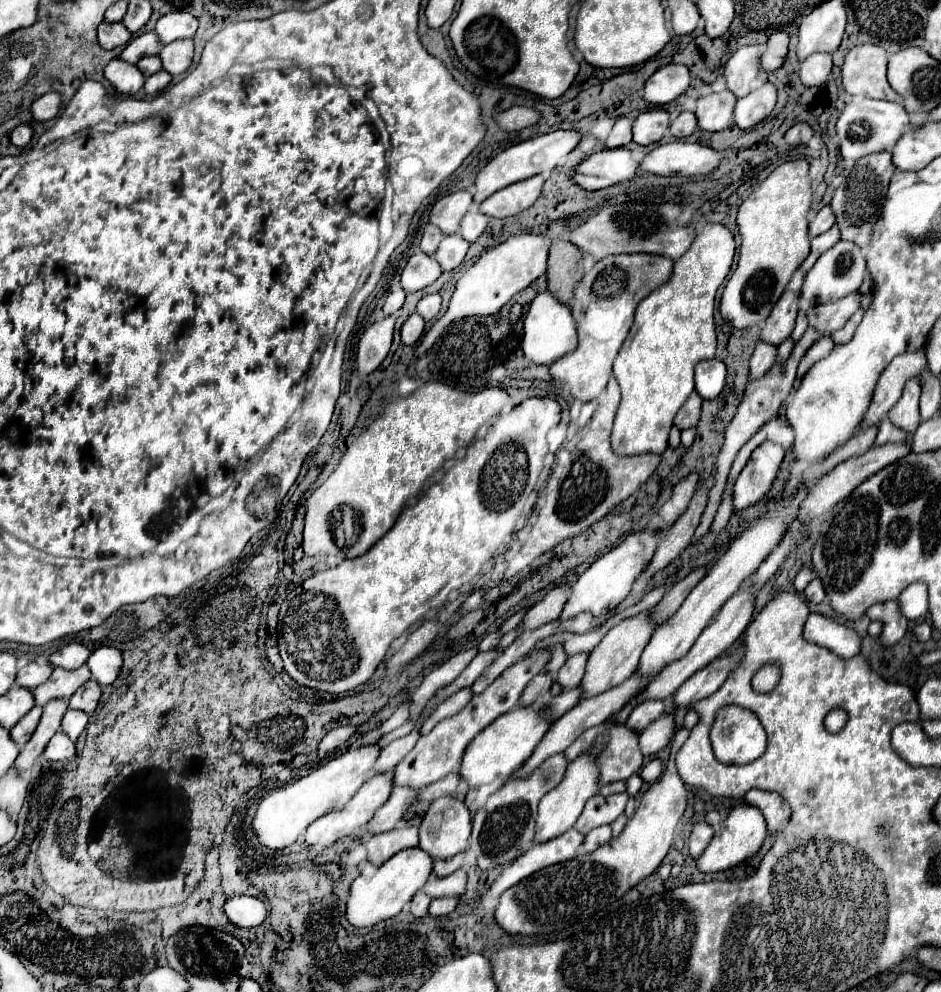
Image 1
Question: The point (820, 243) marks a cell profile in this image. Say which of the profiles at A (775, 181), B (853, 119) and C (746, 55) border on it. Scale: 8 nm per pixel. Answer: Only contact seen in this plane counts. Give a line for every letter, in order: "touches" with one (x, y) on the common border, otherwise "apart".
A: touches (807, 255)
B: apart
C: apart

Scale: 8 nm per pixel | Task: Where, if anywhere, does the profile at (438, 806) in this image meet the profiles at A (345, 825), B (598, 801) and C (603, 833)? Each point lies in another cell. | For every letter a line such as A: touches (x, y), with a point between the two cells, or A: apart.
A: apart
B: apart
C: apart

